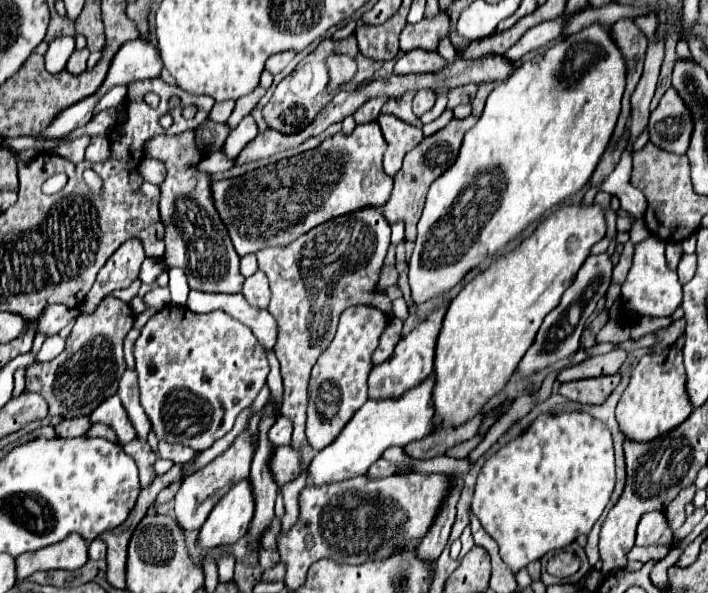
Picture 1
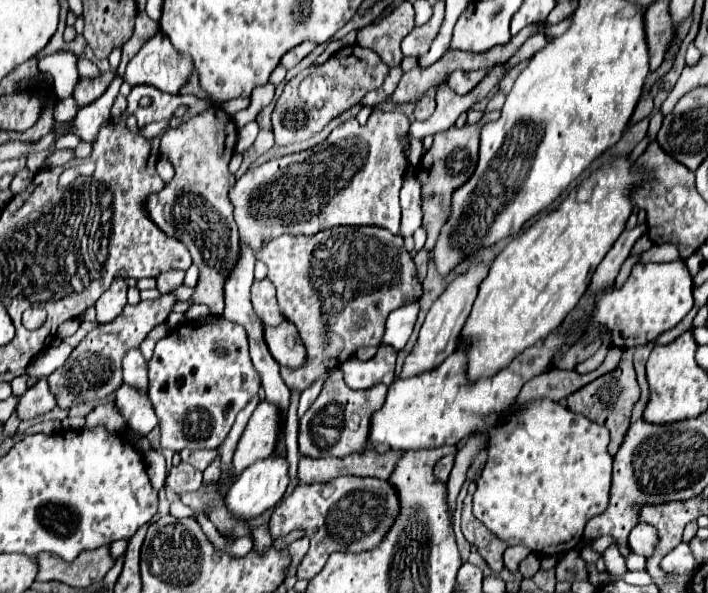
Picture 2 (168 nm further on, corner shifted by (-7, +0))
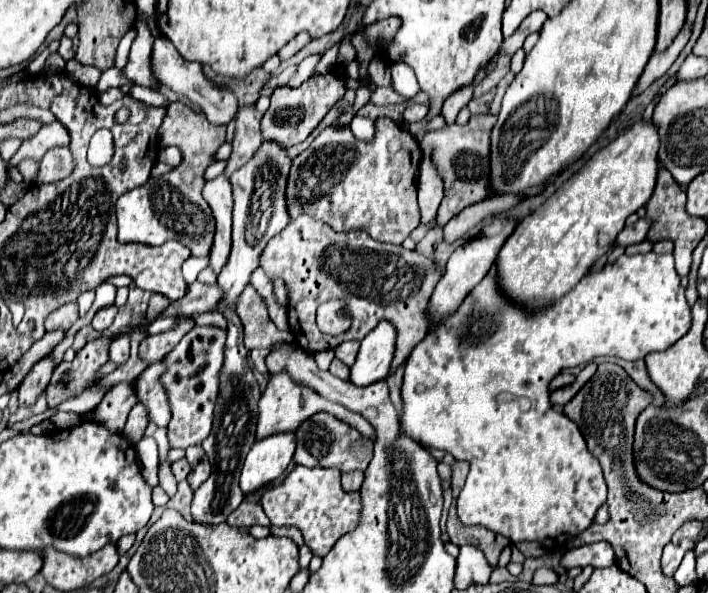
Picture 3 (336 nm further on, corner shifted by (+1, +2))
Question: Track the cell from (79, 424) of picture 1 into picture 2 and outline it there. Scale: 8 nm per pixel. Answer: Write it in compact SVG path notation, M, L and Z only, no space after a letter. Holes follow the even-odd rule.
M104 403L104 405L98 405L96 409L92 409L88 415L86 415L86 425L84 429L94 429L94 427L106 427L108 431L122 431L126 427L122 415L118 415L116 407L112 403Z

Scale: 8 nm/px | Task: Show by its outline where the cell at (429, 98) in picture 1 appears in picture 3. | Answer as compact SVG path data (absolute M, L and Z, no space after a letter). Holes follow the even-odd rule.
M410 103L404 111L404 121L406 123L416 123L416 121L422 121L426 119L428 115L428 105L418 105L418 103Z

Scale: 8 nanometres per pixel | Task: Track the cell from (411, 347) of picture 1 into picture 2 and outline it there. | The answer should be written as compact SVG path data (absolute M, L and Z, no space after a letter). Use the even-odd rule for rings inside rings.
M472 265L464 275L456 277L448 287L446 291L434 301L434 305L430 307L428 315L426 315L426 321L420 329L420 335L418 335L418 341L414 345L414 349L410 351L410 355L406 357L404 365L402 365L402 371L400 371L400 379L410 379L414 375L420 375L420 373L426 373L426 371L432 371L434 367L438 367L448 355L452 355L458 347L458 335L460 335L460 329L472 309L472 303L476 299L476 293L478 293L478 285L480 281L486 277L488 273L488 265Z

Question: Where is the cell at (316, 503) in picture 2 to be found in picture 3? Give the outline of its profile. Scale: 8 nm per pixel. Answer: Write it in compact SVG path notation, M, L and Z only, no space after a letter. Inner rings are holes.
M296 465L280 485L268 487L262 493L260 503L270 523L298 527L304 535L306 545L312 549L314 555L320 557L324 557L342 535L354 531L360 519L360 493L342 491L338 469L310 469Z

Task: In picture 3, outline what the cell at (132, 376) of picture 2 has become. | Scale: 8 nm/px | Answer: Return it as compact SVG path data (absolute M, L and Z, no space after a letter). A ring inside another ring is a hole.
M120 335L110 343L110 361L122 365L130 355L130 339L128 335Z

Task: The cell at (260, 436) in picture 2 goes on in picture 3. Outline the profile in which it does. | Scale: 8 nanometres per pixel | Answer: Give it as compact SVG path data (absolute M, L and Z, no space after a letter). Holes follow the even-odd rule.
M280 371L280 373L270 373L270 379L268 379L268 387L266 391L262 393L260 397L260 403L258 403L258 429L256 429L256 439L264 439L268 435L274 435L274 433L288 433L288 431L294 431L298 429L298 425L302 425L302 421L306 421L308 417L312 417L314 413L330 413L334 417L338 417L340 421L344 423L350 423L354 429L358 429L362 435L374 439L374 429L372 425L358 413L352 413L348 409L344 409L342 405L336 405L336 403L330 403L326 401L324 397L320 397L314 389L294 381L286 371Z

